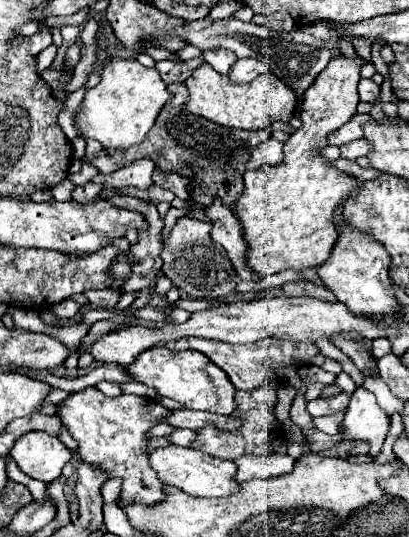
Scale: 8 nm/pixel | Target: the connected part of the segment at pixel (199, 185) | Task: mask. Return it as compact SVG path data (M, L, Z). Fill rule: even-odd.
M173 83L169 85L169 91L173 93L173 99L165 103L153 129L147 133L143 143L133 145L125 151L121 149L113 153L101 151L95 159L85 157L83 161L91 161L101 173L113 173L121 167L131 165L133 161L151 159L157 169L187 177L189 179L187 189L195 203L211 205L213 199L217 197L223 201L225 207L235 209L237 197L243 193L243 173L247 171L249 153L261 143L261 139L265 139L267 131L247 133L243 129L225 129L223 125L213 125L213 121L205 121L203 117L197 117L183 109L183 103L189 99L189 91L185 89L185 83Z

